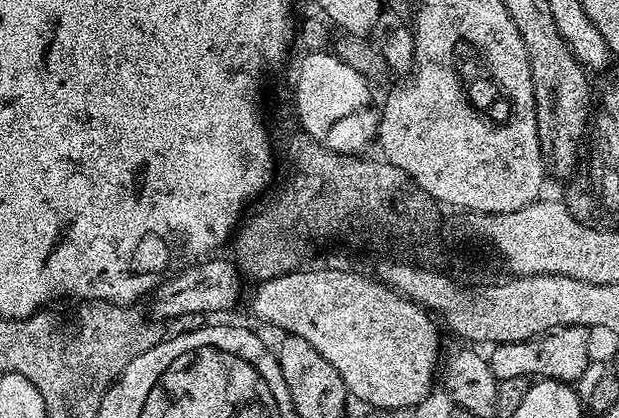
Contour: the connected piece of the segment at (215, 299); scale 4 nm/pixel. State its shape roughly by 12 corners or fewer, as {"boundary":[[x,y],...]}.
{"boundary":[[233,261],[187,265],[153,291],[159,319],[230,310],[242,294]]}

